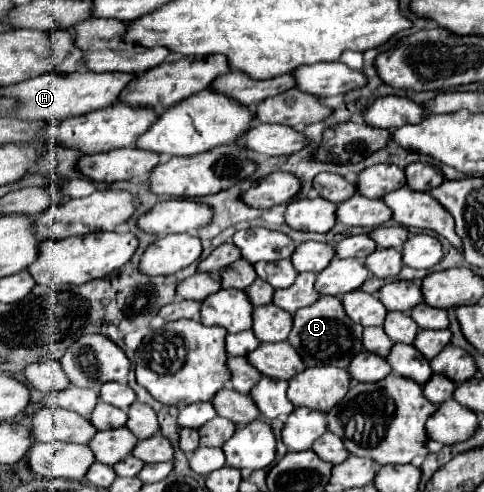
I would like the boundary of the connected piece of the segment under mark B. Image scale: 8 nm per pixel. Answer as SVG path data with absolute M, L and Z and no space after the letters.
M318 298L318 302L300 308L294 316L294 326L288 336L288 342L298 350L306 366L322 366L332 364L338 368L346 368L354 354L362 352L362 326L350 322L346 312L342 310L342 302L334 298Z

